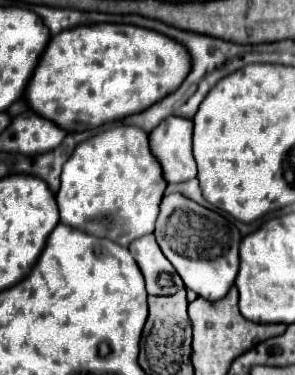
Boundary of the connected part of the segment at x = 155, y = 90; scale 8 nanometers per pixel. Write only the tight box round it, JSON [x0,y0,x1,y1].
[25,23,191,133]

